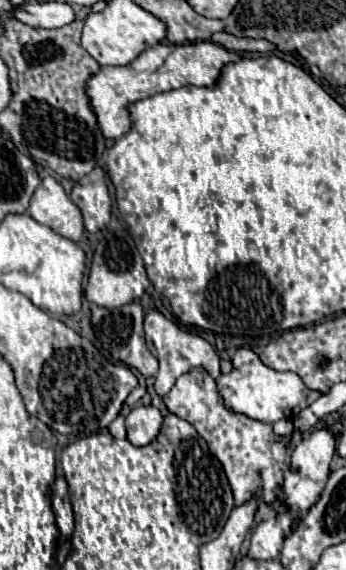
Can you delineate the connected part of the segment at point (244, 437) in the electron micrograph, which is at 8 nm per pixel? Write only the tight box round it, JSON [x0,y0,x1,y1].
[162,367,300,507]

